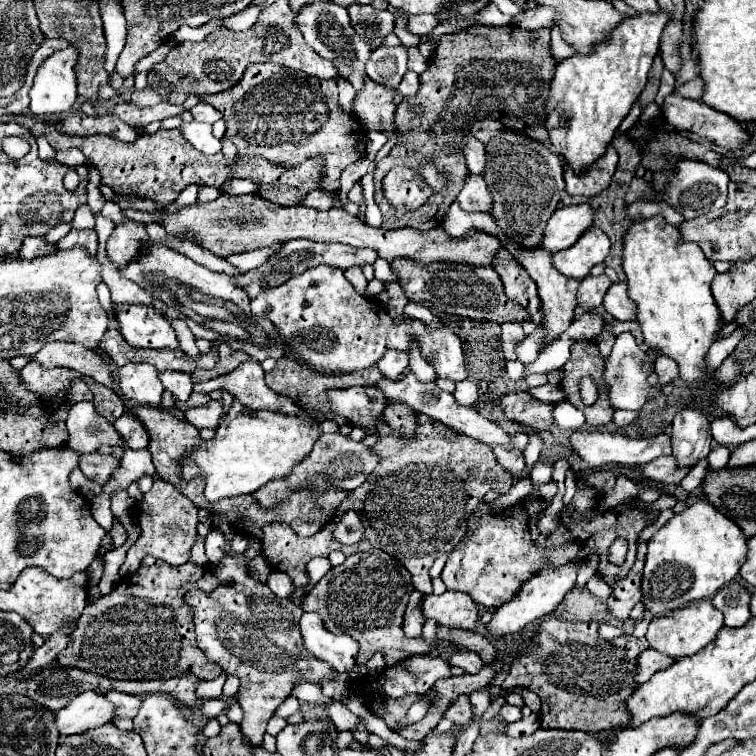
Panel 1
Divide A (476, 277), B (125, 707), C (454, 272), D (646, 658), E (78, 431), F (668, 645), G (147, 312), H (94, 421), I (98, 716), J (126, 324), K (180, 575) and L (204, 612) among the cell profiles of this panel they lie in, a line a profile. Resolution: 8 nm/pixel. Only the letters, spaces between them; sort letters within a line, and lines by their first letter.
A C
B
D
E H
F
G J
I
K
L

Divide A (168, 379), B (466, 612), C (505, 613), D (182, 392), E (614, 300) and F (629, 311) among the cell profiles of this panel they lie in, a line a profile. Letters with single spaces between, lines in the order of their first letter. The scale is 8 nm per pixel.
A D
B
C
E F

